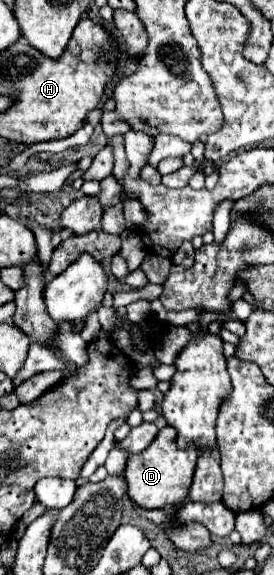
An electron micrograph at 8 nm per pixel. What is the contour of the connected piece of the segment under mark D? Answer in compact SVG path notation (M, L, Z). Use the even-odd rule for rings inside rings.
M167 425L159 431L153 445L149 445L145 453L137 453L137 457L127 459L125 481L129 487L127 493L133 503L145 509L159 509L169 505L181 505L187 499L199 451L195 445L189 445L187 449L179 449L175 439L177 439L175 429Z

